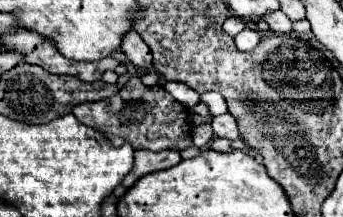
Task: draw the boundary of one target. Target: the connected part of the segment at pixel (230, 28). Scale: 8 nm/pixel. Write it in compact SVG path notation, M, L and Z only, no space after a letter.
M232 16L232 18L228 18L228 20L224 22L224 32L226 32L228 36L236 36L236 34L238 34L238 32L242 32L244 28L248 28L246 20L236 18L236 16Z

